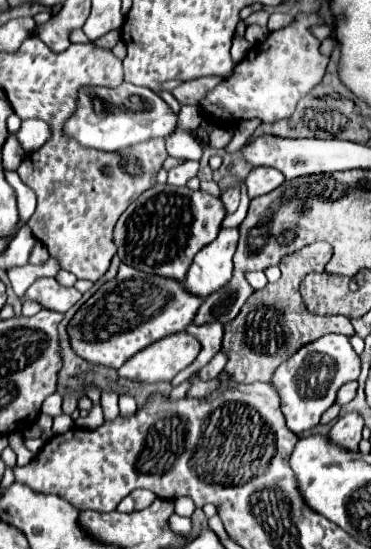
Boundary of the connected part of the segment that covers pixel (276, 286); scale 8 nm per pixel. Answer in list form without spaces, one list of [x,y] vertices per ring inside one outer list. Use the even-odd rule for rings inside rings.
[[[312,243],[304,249],[286,255],[282,263],[282,277],[276,283],[266,285],[260,291],[254,291],[240,313],[226,323],[226,333],[222,341],[222,351],[228,355],[226,371],[238,383],[254,383],[254,381],[270,381],[280,363],[292,357],[300,347],[316,341],[326,333],[342,333],[354,335],[354,327],[344,315],[314,315],[306,309],[300,297],[300,283],[308,273],[322,273],[326,263],[332,257],[332,247],[328,243]]]

